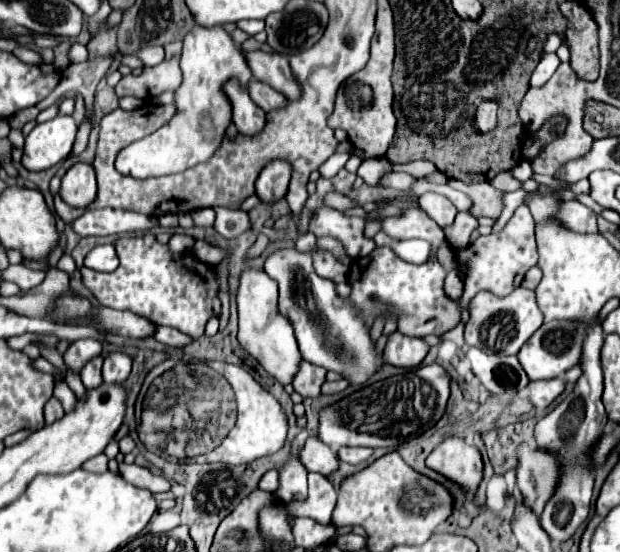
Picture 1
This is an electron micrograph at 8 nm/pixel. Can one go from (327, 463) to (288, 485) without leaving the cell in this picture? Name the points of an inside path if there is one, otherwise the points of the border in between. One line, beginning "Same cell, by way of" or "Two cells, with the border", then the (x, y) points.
Two cells, with the border (308, 472), (303, 467), (303, 464), (299, 461), (298, 452), (299, 449), (306, 443), (306, 440), (310, 436)

